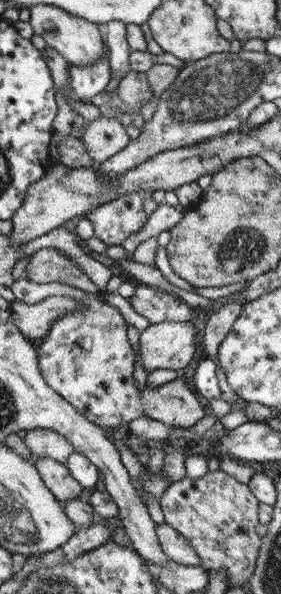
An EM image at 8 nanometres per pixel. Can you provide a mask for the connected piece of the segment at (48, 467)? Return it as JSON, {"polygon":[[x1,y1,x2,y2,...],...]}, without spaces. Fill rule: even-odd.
{"polygon":[[40,458,35,462,36,469,44,485,61,505,70,500,78,500,83,488,68,471,68,468,52,458]]}

